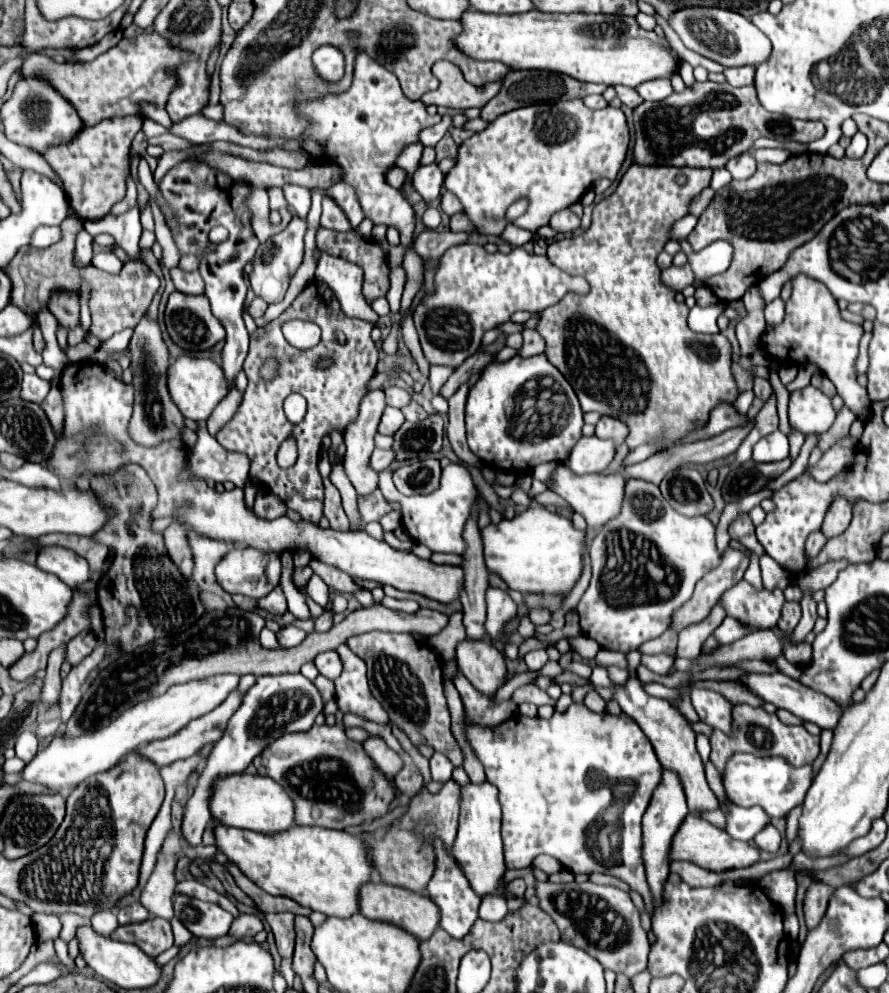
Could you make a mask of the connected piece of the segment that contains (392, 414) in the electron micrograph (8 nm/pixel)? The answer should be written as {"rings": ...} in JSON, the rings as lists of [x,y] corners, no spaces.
{"rings":[[[388,406],[388,408],[384,410],[384,414],[382,414],[378,432],[392,436],[402,424],[404,424],[404,414],[402,414],[398,408],[390,408],[390,406]]]}

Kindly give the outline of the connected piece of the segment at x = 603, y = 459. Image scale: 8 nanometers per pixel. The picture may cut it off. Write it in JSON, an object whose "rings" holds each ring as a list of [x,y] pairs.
{"rings":[[[582,436],[578,444],[572,448],[568,466],[576,474],[592,474],[602,472],[616,456],[616,444],[612,440],[600,440],[598,436]]]}

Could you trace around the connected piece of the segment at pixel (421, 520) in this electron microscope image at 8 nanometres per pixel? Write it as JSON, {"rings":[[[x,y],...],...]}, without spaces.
{"rings":[[[448,464],[442,470],[442,480],[440,480],[440,488],[428,496],[404,496],[396,490],[394,482],[390,480],[390,472],[380,472],[380,482],[378,488],[382,490],[384,498],[388,500],[396,500],[402,506],[402,524],[408,530],[408,534],[412,536],[414,542],[420,542],[424,546],[428,546],[432,552],[454,552],[454,554],[462,554],[466,544],[462,540],[462,530],[464,524],[468,520],[468,512],[470,506],[476,498],[476,486],[472,482],[472,476],[468,472],[468,468],[464,464]]]}

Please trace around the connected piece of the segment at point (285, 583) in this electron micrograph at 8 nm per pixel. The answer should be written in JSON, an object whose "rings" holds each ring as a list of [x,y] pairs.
{"rings":[[[284,552],[284,556],[280,556],[280,558],[282,558],[282,580],[280,580],[280,586],[284,588],[284,596],[286,596],[286,602],[288,602],[288,610],[296,618],[308,620],[310,618],[310,612],[308,612],[308,606],[306,606],[304,594],[292,582],[292,572],[294,572],[292,552]]]}

